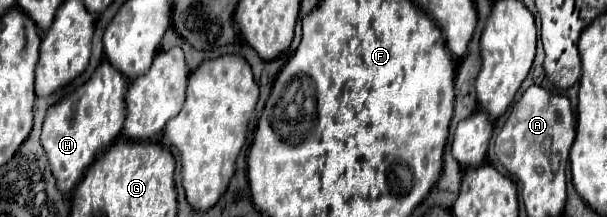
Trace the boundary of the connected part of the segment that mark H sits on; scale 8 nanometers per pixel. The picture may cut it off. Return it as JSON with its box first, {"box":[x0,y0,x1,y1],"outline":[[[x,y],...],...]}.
{"box":[41,60,127,194],"outline":[[[103,60],[87,84],[79,86],[47,112],[41,146],[45,148],[51,172],[57,180],[57,190],[61,190],[61,194],[71,194],[95,158],[119,138],[125,118],[125,90],[127,80],[123,74]]]}

